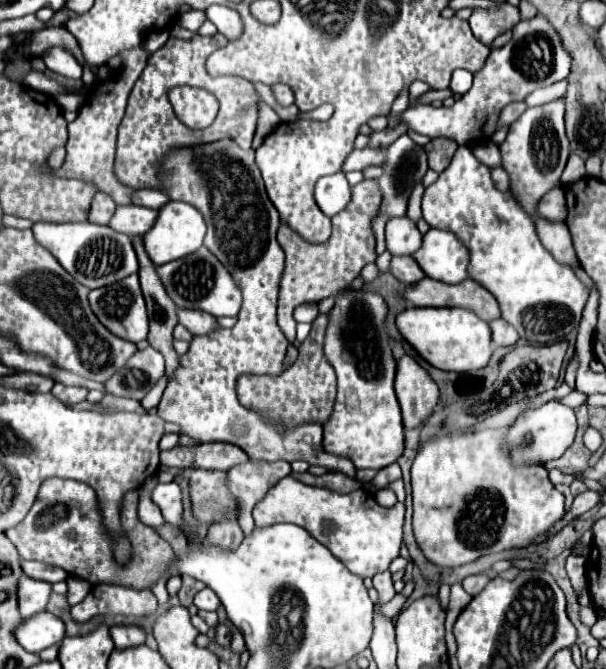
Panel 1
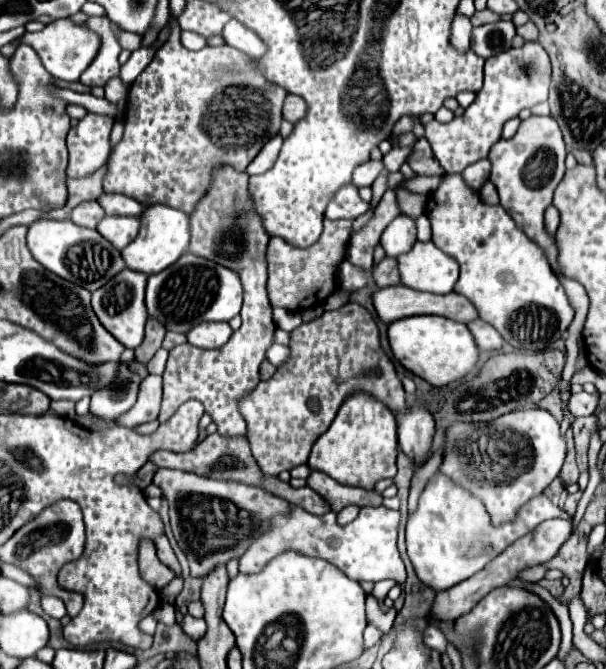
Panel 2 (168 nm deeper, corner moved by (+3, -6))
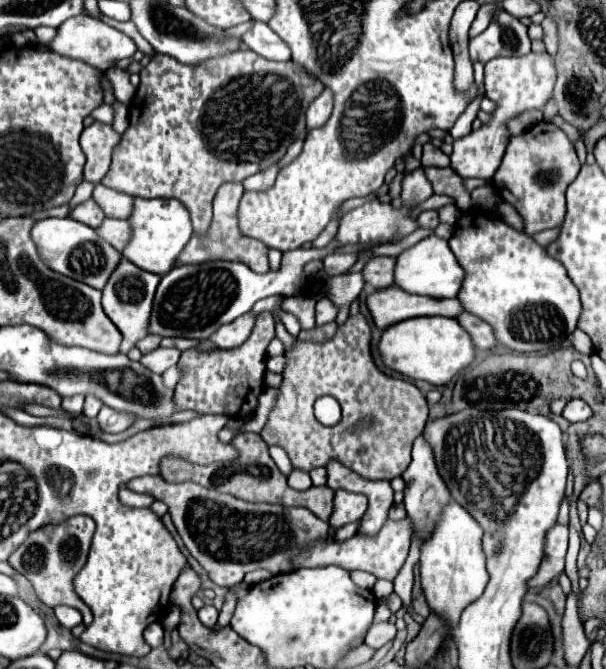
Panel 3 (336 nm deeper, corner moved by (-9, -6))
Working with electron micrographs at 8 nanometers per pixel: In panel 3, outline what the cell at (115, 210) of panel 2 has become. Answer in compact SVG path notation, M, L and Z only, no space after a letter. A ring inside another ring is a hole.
M100 183L94 187L92 199L100 205L106 217L114 217L114 219L126 219L132 211L132 201L134 201L134 197L120 191L112 191Z

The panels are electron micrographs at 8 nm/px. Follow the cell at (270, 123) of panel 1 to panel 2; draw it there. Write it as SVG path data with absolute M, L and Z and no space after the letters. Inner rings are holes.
M278 133L278 135L274 135L274 137L260 149L260 153L258 153L258 155L254 157L254 161L248 165L246 173L248 173L248 175L258 175L258 173L268 171L268 169L274 165L280 147L282 147L282 137L280 137L280 133Z

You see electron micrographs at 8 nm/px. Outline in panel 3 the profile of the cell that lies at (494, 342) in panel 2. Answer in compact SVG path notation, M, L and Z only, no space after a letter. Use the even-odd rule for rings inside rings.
M460 313L460 317L456 317L456 321L466 329L466 333L472 337L472 343L476 345L476 349L492 349L496 347L496 339L492 333L492 327L488 323L484 323L480 317L472 315L472 313Z

